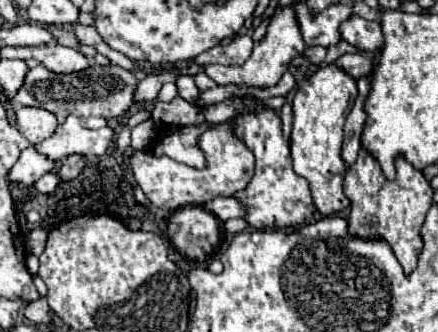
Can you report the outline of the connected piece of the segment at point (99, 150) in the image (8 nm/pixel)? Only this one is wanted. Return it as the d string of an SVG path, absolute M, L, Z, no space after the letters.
M68 116L64 124L56 128L56 132L36 144L36 150L52 150L54 160L62 160L68 154L82 154L82 156L102 156L114 144L114 128L104 126L98 130L90 130L82 124L80 118Z

